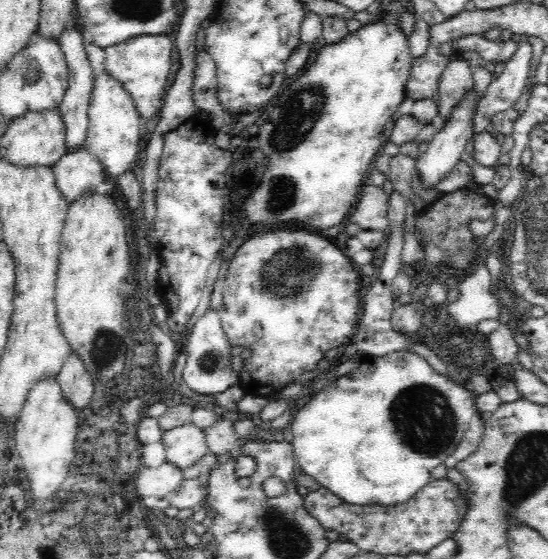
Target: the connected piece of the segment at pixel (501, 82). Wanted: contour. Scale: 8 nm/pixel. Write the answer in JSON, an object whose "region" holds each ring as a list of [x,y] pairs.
{"region":[[[519,44],[516,54],[508,60],[504,71],[492,78],[484,96],[481,98],[474,119],[474,133],[486,130],[499,112],[512,109],[516,100],[522,96],[529,76],[532,59],[532,46]]]}

